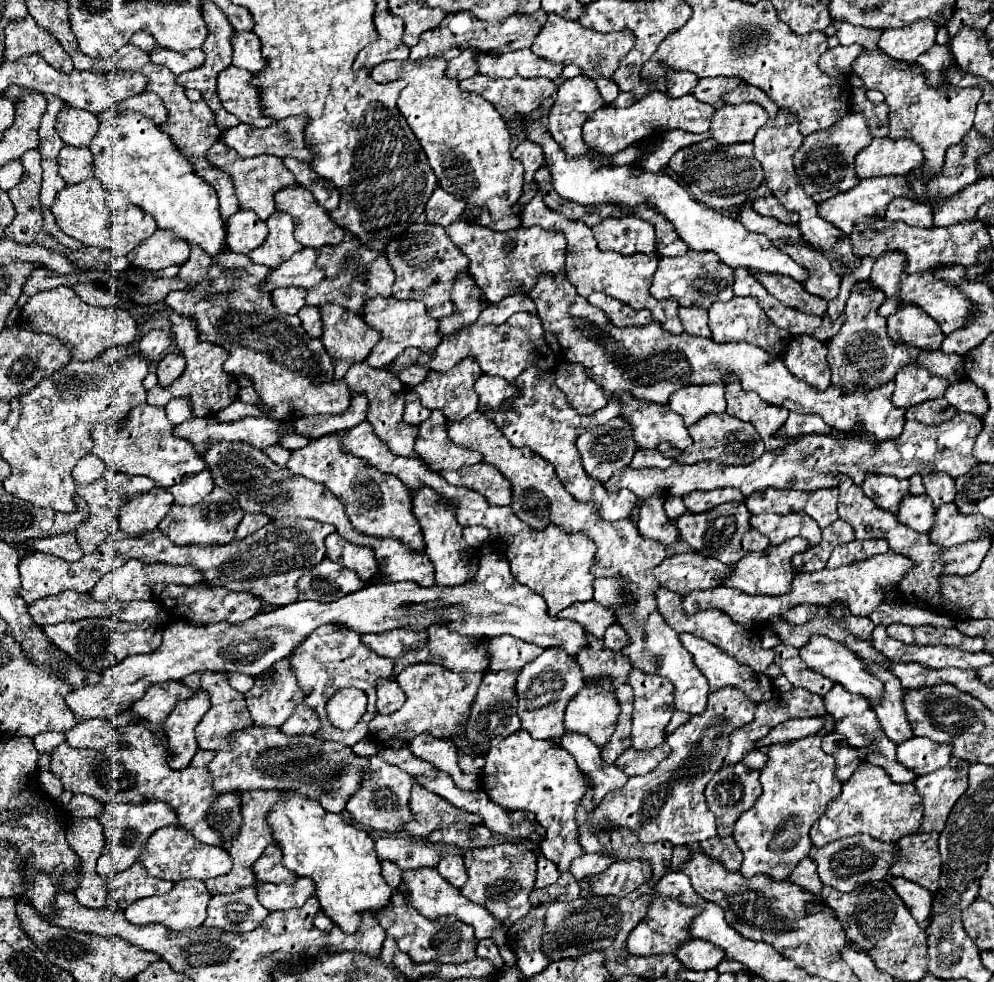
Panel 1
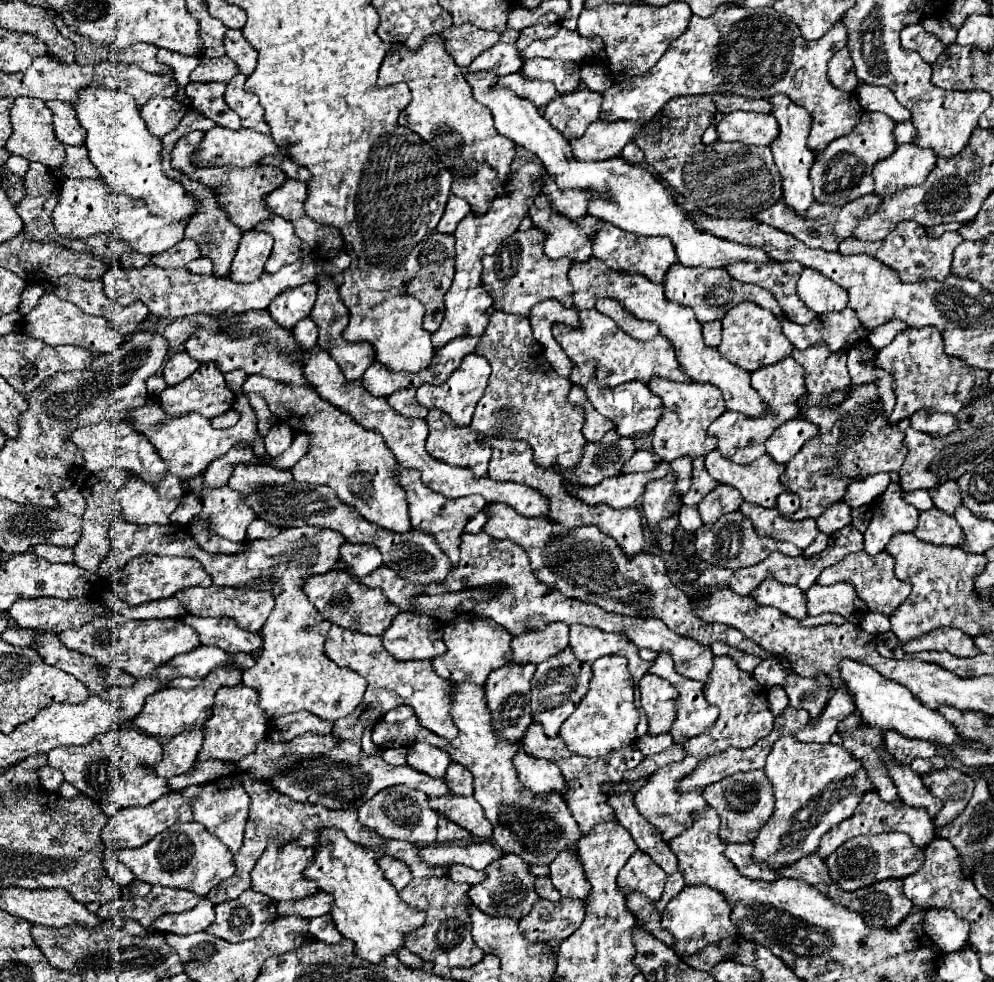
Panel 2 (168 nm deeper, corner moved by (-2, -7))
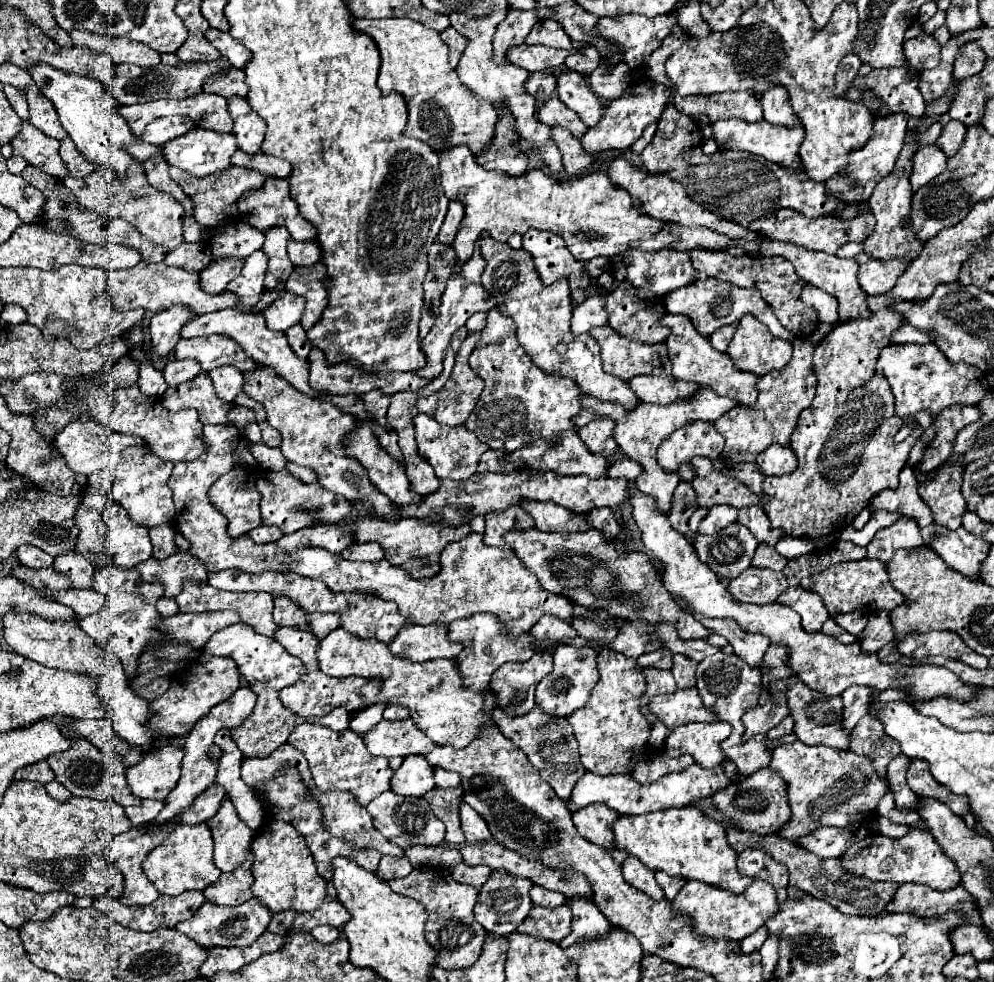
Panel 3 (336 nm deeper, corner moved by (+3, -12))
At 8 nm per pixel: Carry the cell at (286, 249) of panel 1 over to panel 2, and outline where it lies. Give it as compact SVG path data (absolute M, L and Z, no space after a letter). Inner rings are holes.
M270 216L268 220L260 222L256 228L266 230L274 238L272 256L264 266L266 272L278 272L284 264L292 264L302 256L300 254L302 240L296 236L290 220L284 220L280 216Z

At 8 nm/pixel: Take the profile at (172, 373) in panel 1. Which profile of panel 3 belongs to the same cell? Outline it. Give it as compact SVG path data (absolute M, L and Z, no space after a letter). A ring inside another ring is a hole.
M173 359L163 369L163 375L165 375L167 385L179 385L179 383L191 381L199 373L201 373L201 365L197 361L193 361L193 359L187 359L187 361Z

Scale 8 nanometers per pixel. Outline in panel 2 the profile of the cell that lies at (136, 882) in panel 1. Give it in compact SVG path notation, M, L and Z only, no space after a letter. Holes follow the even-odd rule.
M153 885L148 896L144 898L116 898L100 906L96 912L102 920L110 918L134 918L144 928L152 924L162 914L184 912L196 906L200 896L188 890L174 890L160 885Z

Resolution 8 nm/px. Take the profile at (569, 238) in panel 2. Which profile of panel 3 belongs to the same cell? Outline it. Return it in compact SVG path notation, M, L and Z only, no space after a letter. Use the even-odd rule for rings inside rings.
M529 229L523 235L523 249L531 253L543 285L551 285L553 281L565 277L569 281L571 299L575 301L575 305L585 301L585 289L591 283L591 279L583 273L585 263L571 257L565 241L559 235Z

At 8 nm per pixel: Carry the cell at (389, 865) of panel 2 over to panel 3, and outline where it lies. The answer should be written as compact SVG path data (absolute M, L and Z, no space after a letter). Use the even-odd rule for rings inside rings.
M383 855L381 863L379 863L379 877L383 877L385 881L397 879L397 877L407 877L413 871L413 865L405 859L405 857L389 857Z

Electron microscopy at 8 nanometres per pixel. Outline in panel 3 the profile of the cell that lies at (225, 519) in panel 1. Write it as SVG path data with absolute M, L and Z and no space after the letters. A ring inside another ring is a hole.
M237 465L211 487L211 501L229 519L231 537L245 535L261 525L261 497L255 489L259 473L261 469L245 469Z

